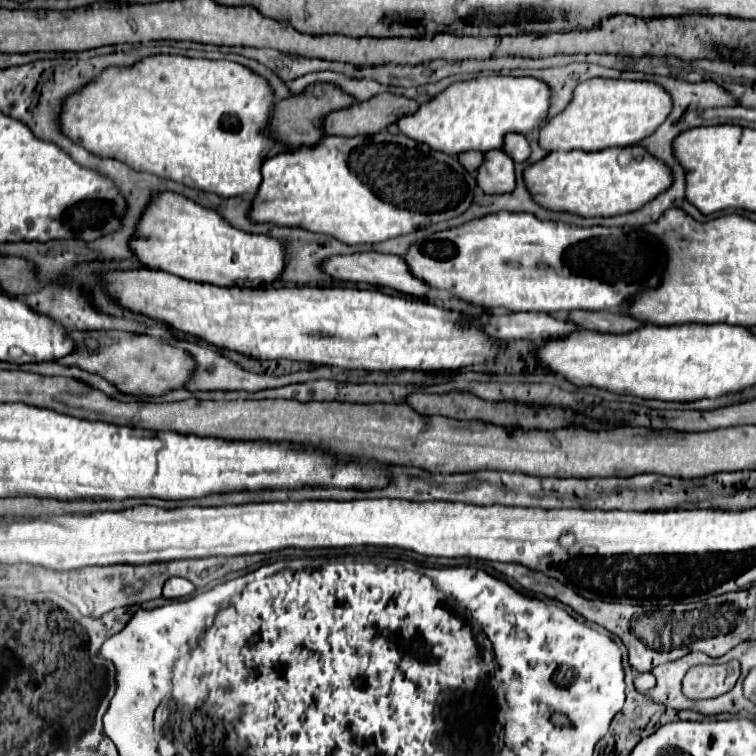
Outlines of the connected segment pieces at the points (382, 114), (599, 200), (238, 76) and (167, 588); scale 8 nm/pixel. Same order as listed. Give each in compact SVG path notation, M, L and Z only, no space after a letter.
M385 92L365 102L355 102L349 108L329 112L323 118L325 134L331 136L361 136L385 130L397 118L413 114L417 102Z
M641 146L607 148L597 152L549 152L523 170L523 180L533 200L551 212L571 212L583 218L615 216L641 208L671 184L671 172L653 160Z
M157 54L133 66L109 66L95 80L79 88L79 92L67 96L59 114L59 128L69 140L95 156L115 158L137 172L149 172L189 188L229 198L255 194L261 184L263 160L269 154L289 150L289 146L265 136L273 104L275 100L267 82L241 64Z
M169 578L165 582L165 586L163 586L163 598L171 598L171 600L185 598L185 596L193 594L193 590L195 590L195 586L189 580L185 580L185 578Z

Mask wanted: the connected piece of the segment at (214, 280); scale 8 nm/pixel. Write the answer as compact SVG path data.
M175 192L151 196L149 206L137 220L129 250L145 268L159 268L179 278L215 286L267 286L281 276L285 266L285 246L279 240L241 232L225 224L215 210L203 208Z

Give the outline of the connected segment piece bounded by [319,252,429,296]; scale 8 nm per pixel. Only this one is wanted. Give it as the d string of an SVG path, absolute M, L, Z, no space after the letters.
M357 252L357 254L347 254L347 256L331 256L319 264L319 270L331 276L333 280L343 280L343 282L365 282L373 286L385 286L393 288L411 296L425 296L429 286L425 286L423 280L417 280L409 270L407 264L401 256L391 256L391 254L379 254L379 252Z

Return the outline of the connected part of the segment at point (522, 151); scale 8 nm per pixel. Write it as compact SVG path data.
M509 132L505 134L505 142L503 142L503 152L507 156L513 156L513 160L519 164L519 162L525 162L531 154L531 148L529 148L529 142L525 140L523 134L515 134L515 132Z

